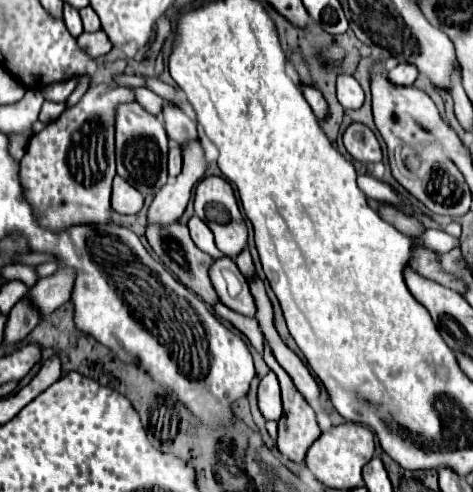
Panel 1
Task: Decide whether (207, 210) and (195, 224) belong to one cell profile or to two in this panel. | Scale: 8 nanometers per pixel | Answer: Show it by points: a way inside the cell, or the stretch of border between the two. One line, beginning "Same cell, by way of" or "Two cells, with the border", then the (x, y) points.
Two cells, with the border (195, 214), (208, 225), (209, 230), (213, 233), (213, 238), (215, 238), (216, 247), (222, 253), (225, 253), (225, 256)

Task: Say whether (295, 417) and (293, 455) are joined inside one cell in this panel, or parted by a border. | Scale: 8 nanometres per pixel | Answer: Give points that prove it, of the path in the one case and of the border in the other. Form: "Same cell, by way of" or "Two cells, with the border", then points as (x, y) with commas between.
Same cell, by way of (290, 436)

